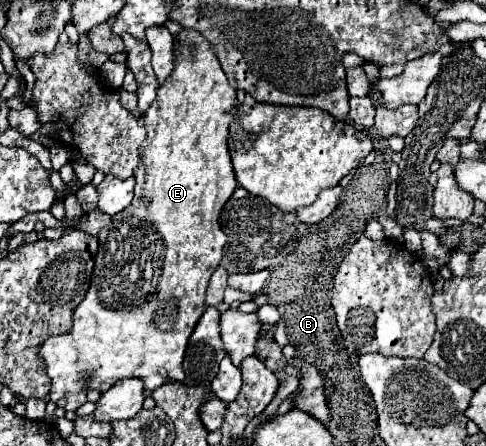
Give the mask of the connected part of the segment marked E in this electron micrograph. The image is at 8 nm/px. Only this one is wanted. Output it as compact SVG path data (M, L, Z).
M182 30L178 34L180 40L180 54L174 54L174 70L172 74L164 80L164 84L158 86L158 96L152 102L152 106L148 108L146 116L144 116L144 128L146 128L146 140L144 144L140 144L140 166L134 172L136 178L136 186L134 186L134 200L128 208L124 208L122 212L118 212L116 216L112 216L112 222L100 230L98 234L98 254L96 254L96 262L94 262L94 272L92 272L92 280L90 280L90 288L86 292L86 298L82 300L82 304L76 306L74 314L72 314L72 330L60 336L52 336L48 340L44 340L44 344L40 346L40 356L46 362L46 370L48 376L52 380L52 388L50 388L50 400L58 402L60 398L64 398L66 392L78 392L82 388L86 390L108 390L116 380L122 378L132 378L138 376L144 380L146 390L156 390L158 386L162 386L166 380L176 380L182 382L184 380L184 370L182 370L182 360L184 360L184 352L186 352L186 344L188 338L196 326L196 322L200 320L202 312L206 310L204 304L204 292L208 286L208 280L212 276L212 272L218 268L218 262L222 258L222 248L226 244L226 234L222 232L220 224L218 224L218 216L222 206L226 204L228 196L238 188L238 182L234 178L234 170L232 170L232 162L230 162L230 154L228 154L228 126L232 122L232 114L230 110L236 108L236 90L228 84L226 74L222 72L216 54L212 54L210 44L196 34L194 30Z

